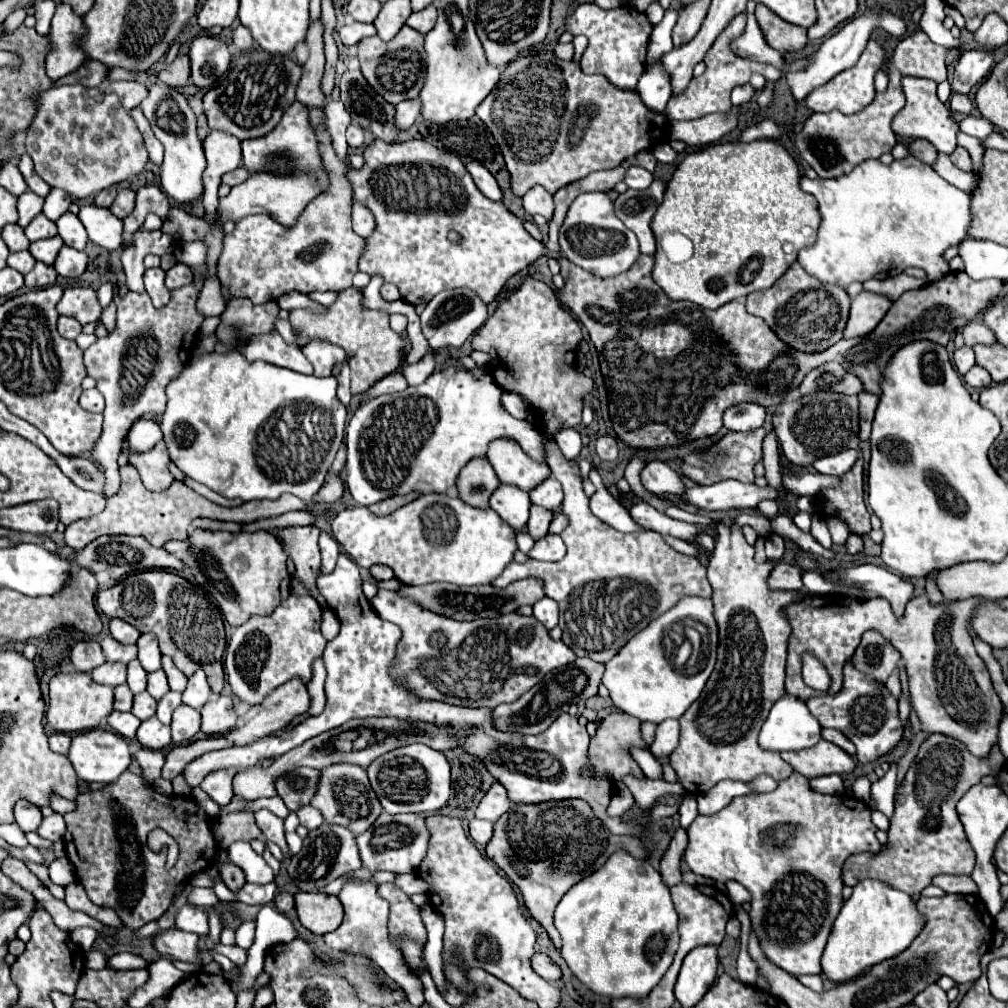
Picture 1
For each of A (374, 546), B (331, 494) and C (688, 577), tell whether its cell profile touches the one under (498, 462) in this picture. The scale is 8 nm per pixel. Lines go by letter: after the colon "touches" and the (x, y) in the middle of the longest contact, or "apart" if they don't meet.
A: apart
B: apart
C: touches (549, 468)

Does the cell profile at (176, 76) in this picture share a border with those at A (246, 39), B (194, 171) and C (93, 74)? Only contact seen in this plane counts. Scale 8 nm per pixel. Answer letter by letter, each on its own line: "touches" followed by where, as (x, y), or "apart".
A: apart
B: touches (167, 85)
C: apart

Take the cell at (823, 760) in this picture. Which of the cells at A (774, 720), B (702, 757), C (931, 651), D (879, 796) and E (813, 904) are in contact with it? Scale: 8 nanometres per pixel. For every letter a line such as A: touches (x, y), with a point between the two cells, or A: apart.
A: touches (802, 748)
B: touches (787, 762)
C: apart
D: apart
E: touches (801, 774)

